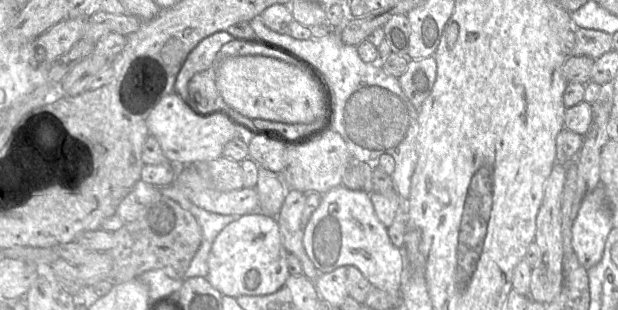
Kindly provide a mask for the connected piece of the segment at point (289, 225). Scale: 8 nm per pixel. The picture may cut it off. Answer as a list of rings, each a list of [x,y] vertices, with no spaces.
[[[288,189],[284,203],[276,216],[281,242],[288,253],[293,253],[301,262],[303,275],[315,286],[320,272],[309,259],[303,246],[301,216],[306,202],[306,194],[295,189]]]

